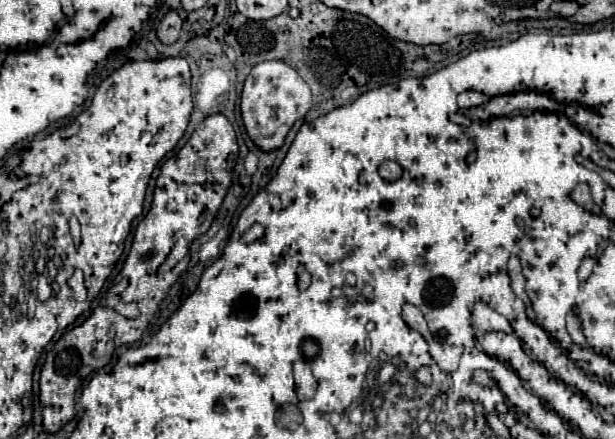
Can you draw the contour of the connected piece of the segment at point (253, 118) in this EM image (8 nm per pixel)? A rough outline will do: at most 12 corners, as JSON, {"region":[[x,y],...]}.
{"region":[[283,61],[251,69],[241,93],[249,139],[283,145],[311,89]]}

